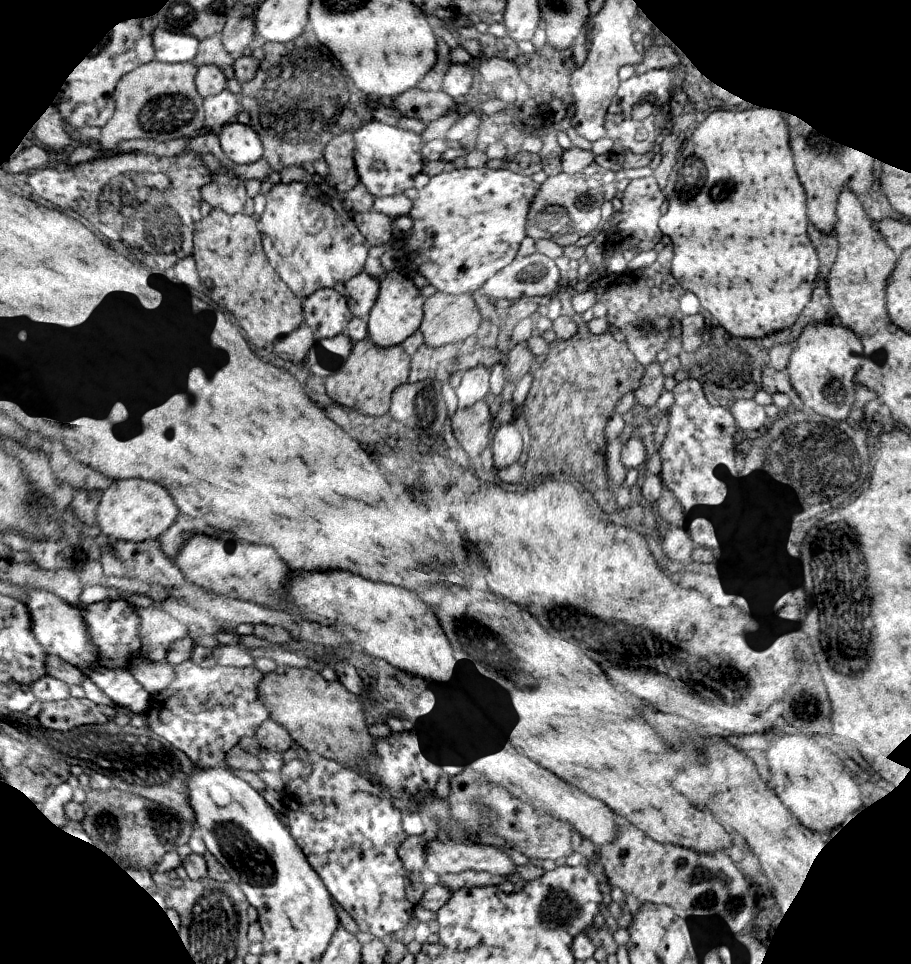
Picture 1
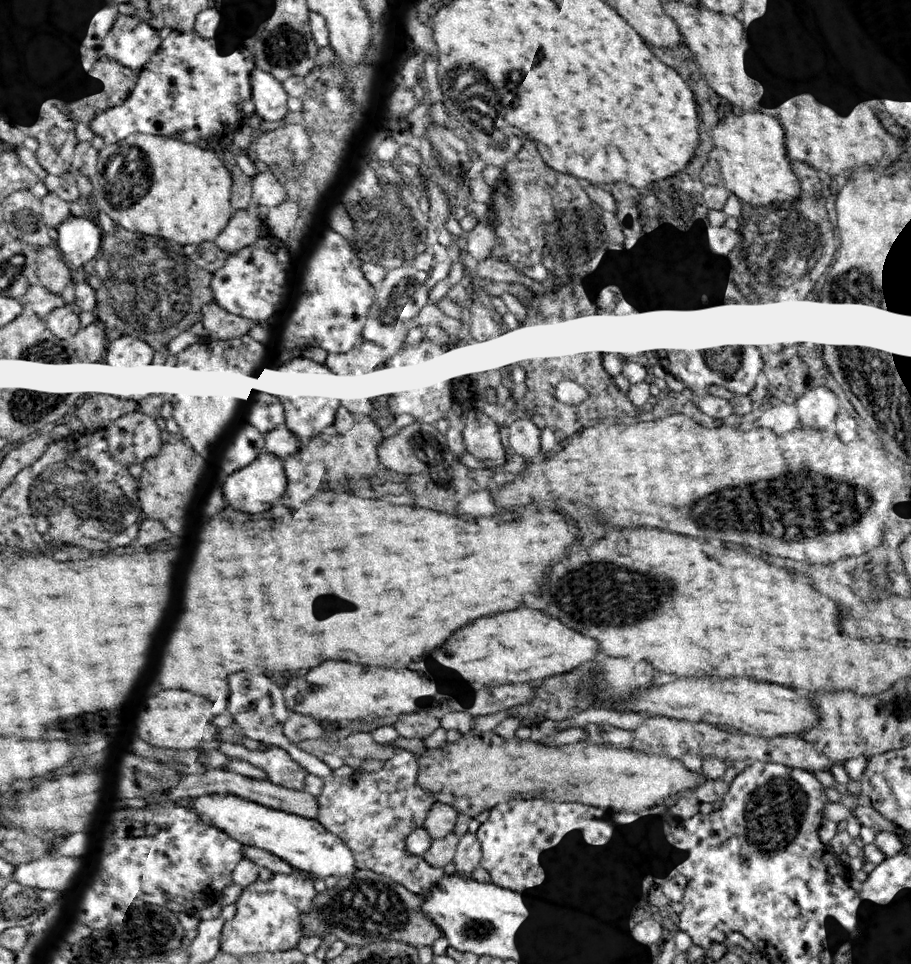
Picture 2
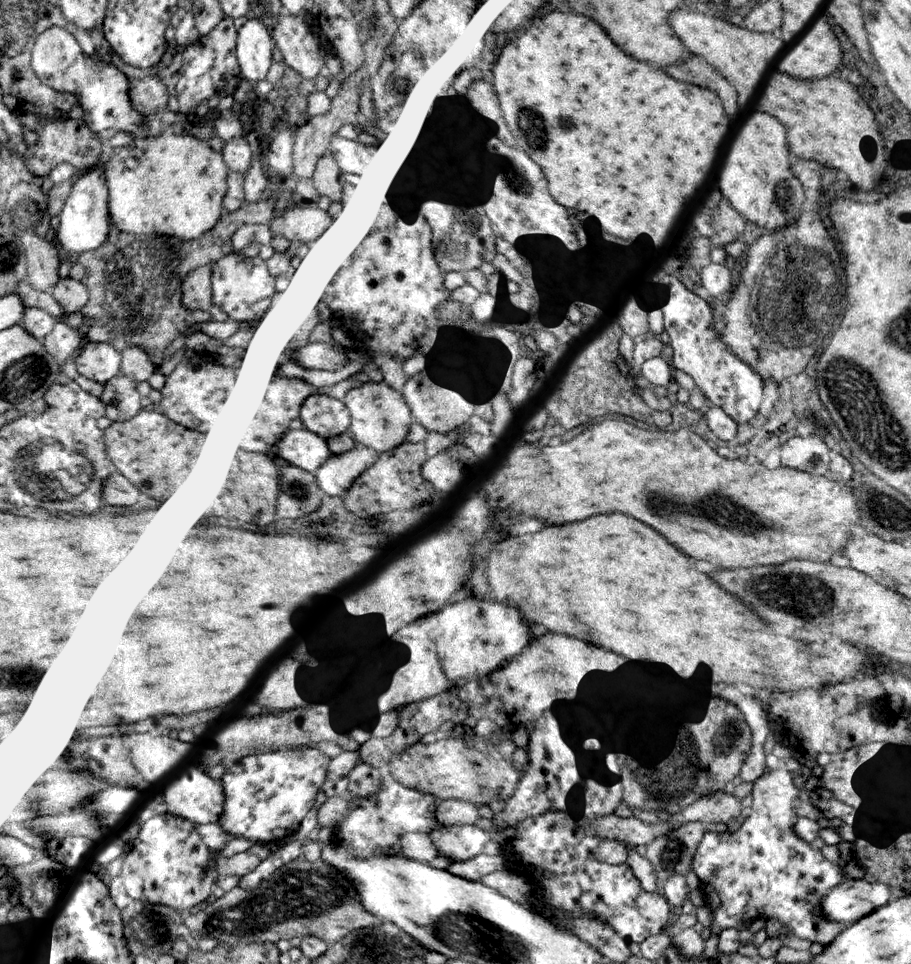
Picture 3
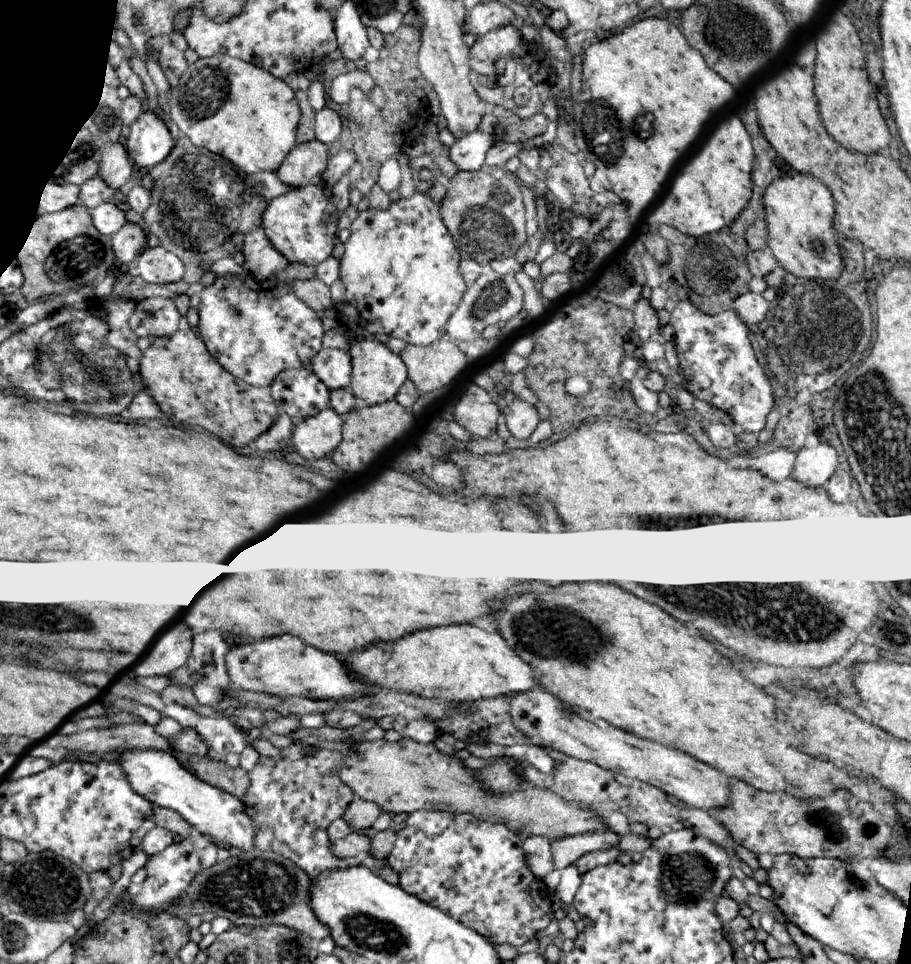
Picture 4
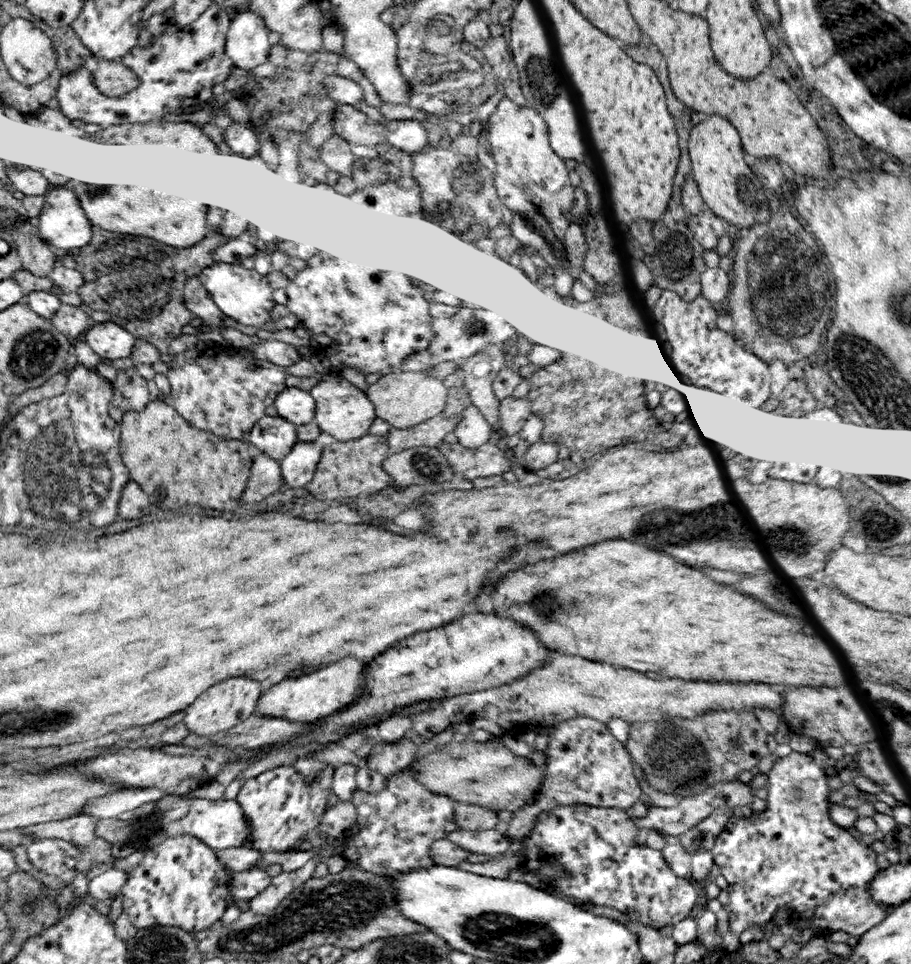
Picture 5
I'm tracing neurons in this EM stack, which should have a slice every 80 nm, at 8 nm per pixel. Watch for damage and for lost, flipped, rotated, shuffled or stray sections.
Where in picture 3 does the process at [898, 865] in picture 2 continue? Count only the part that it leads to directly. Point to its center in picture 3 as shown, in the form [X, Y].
[847, 902]

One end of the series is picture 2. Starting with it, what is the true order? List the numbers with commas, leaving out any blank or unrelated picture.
2, 4, 1, 5, 3

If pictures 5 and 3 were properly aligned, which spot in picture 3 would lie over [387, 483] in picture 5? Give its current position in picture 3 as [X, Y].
[433, 495]

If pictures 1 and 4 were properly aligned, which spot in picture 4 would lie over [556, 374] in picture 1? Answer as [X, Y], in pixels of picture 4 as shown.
[545, 350]

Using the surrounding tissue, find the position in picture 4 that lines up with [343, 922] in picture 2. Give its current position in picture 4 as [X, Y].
[237, 899]

